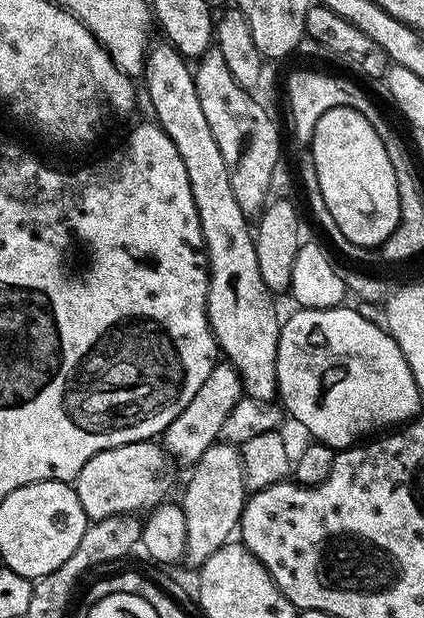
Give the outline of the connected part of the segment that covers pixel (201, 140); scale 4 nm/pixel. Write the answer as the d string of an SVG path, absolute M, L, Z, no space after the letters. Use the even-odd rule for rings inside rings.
M157 43L146 52L146 95L154 110L153 118L162 131L172 137L172 145L176 145L176 153L180 153L184 169L188 169L188 185L192 185L192 201L196 201L206 266L210 273L206 316L219 352L242 379L243 392L251 399L268 403L278 394L276 357L280 315L278 319L278 311L274 308L275 296L264 285L264 277L260 277L252 223L247 215L240 213L240 205L236 205L232 181L228 181L228 165L224 165L224 157L208 129L200 97L196 97L191 64L172 44Z

